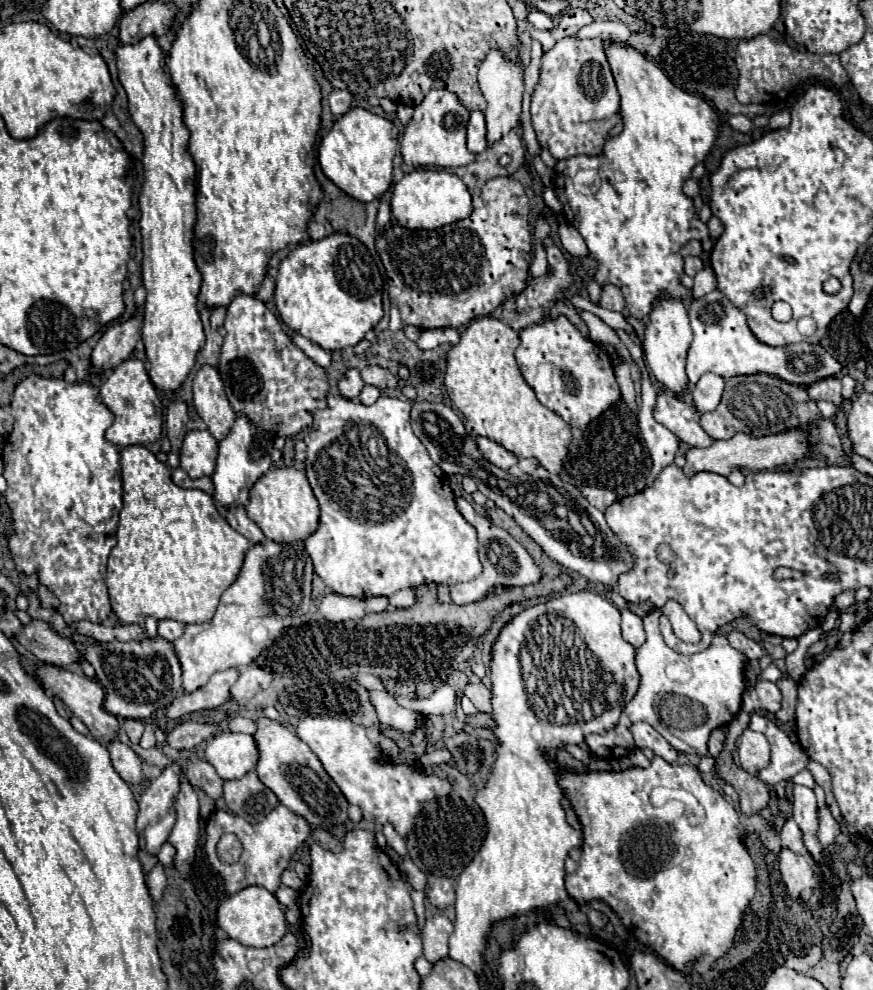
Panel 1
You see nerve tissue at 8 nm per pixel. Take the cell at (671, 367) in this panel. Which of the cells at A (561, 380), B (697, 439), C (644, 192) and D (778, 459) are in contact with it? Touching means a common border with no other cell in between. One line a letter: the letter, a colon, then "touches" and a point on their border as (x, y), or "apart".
A: apart
B: touches (672, 392)
C: touches (662, 297)
D: apart

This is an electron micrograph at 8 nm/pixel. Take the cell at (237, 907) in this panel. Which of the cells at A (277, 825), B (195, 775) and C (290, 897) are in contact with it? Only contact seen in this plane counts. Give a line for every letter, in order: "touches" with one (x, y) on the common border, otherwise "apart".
A: touches (251, 885)
B: apart
C: touches (278, 900)

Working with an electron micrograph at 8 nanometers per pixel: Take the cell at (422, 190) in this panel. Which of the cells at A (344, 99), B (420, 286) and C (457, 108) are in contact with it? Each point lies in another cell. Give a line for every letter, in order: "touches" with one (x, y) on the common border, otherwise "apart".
A: apart
B: touches (433, 228)
C: touches (433, 167)

